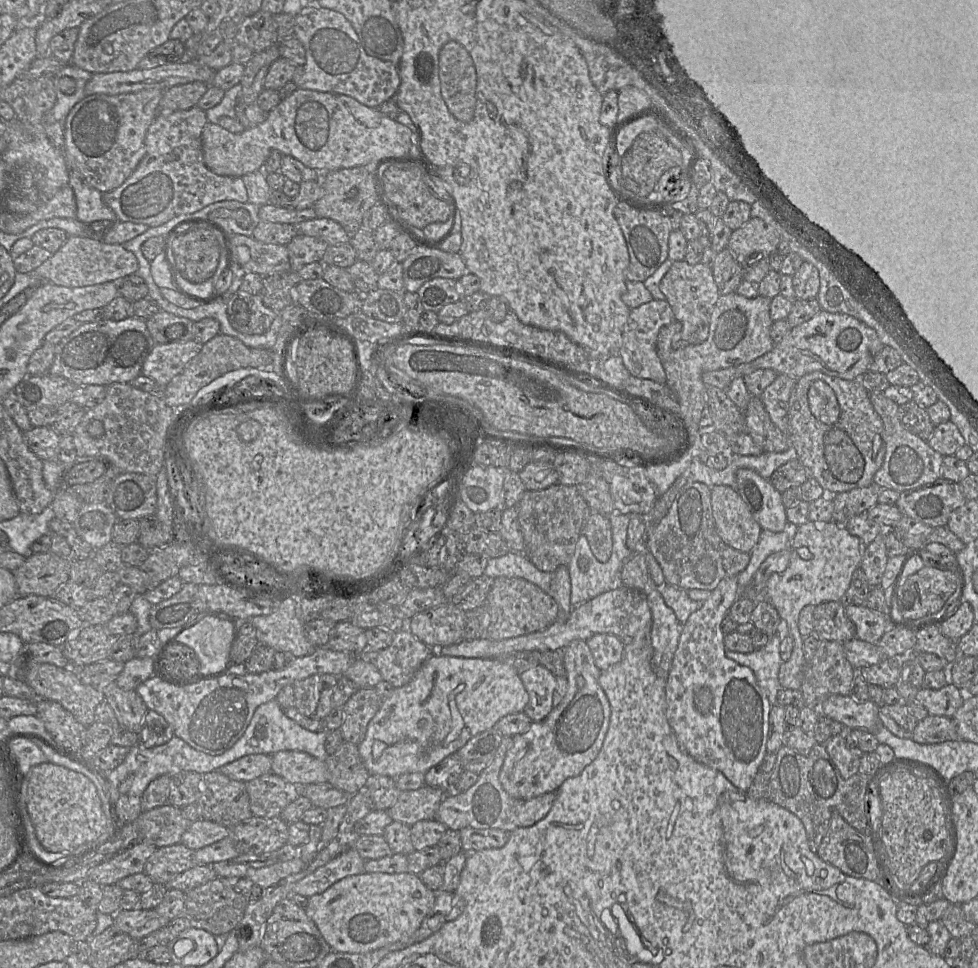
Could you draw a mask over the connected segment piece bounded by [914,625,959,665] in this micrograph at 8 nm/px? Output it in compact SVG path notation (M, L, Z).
M928 626L916 631L914 652L927 652L944 659L947 664L953 663L959 653L958 644L941 632L941 626Z

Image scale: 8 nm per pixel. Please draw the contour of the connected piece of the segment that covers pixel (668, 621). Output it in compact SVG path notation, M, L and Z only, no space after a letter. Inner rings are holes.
M648 572L648 587L643 591L647 597L652 614L650 628L653 656L651 666L655 674L662 678L668 678L669 670L677 649L682 626L676 618L673 610L666 605L659 587L650 584Z

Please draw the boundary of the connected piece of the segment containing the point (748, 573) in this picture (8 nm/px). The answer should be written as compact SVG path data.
M792 527L781 532L762 530L760 539L750 552L750 561L747 567L737 576L738 598L750 584L754 574L772 553L791 547Z

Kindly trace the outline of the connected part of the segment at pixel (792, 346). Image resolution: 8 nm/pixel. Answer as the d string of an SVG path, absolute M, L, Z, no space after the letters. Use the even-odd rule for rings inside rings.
M821 310L808 321L791 328L778 344L761 357L730 368L707 371L703 373L702 380L706 386L725 391L733 379L758 369L772 369L777 374L794 379L819 371L844 380L859 380L869 371L869 366L883 347L876 332L856 318Z

